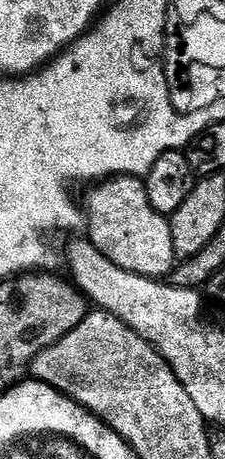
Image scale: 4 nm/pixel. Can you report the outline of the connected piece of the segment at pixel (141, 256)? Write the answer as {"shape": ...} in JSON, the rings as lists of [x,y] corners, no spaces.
{"shape":[[[106,179],[90,189],[93,190],[85,201],[85,213],[89,216],[89,237],[97,248],[94,250],[124,273],[150,279],[168,278],[175,268],[169,222],[151,208],[144,188],[125,179]]]}

